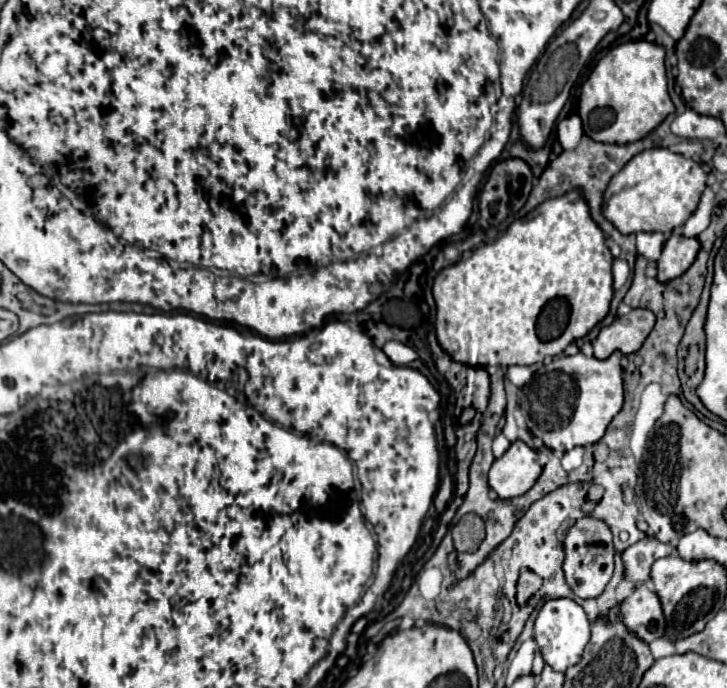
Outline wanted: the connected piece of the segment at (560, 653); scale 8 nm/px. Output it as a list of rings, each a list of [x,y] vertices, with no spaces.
[[[551,598],[543,604],[535,620],[535,640],[539,644],[539,652],[543,654],[545,662],[553,668],[563,672],[565,668],[579,662],[585,644],[591,638],[591,622],[585,610],[571,598]]]

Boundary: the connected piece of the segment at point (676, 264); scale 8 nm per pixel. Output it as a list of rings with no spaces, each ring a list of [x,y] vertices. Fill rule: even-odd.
[[[673,234],[665,242],[663,254],[657,260],[657,280],[661,284],[665,284],[669,280],[683,276],[691,268],[691,264],[695,262],[699,248],[701,246],[699,246],[697,238],[685,238],[685,236]]]

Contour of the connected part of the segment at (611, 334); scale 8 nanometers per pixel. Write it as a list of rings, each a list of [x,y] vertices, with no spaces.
[[[635,308],[631,314],[621,316],[613,324],[601,328],[597,340],[593,342],[595,358],[605,360],[615,350],[623,352],[625,356],[639,352],[653,326],[655,314],[645,308]]]

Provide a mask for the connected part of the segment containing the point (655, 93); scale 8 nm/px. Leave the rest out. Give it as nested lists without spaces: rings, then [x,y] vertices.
[[[639,40],[639,42],[627,42],[611,48],[593,68],[587,82],[581,88],[579,98],[579,116],[583,120],[583,132],[593,138],[595,142],[605,144],[629,144],[643,140],[647,134],[651,134],[671,112],[675,112],[675,106],[667,94],[667,76],[665,76],[665,48]]]

